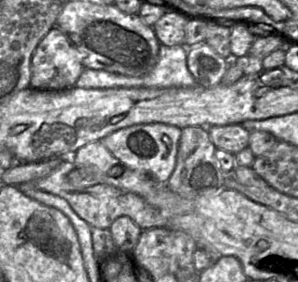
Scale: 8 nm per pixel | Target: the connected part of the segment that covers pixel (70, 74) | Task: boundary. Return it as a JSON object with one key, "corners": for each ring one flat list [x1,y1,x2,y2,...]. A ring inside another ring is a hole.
{"corners":[[54,26,39,42,31,57,30,87,64,90,75,86,84,67,65,34]]}

